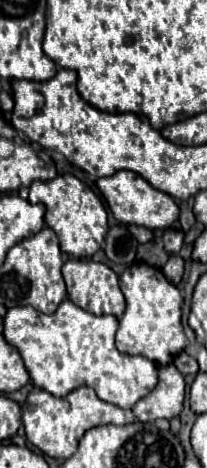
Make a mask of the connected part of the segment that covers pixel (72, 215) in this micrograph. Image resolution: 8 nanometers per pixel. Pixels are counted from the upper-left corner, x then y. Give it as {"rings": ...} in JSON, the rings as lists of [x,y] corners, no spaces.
{"rings":[[[57,175],[51,181],[35,181],[29,191],[31,203],[43,203],[47,207],[45,223],[57,233],[61,251],[71,257],[91,257],[103,245],[107,235],[107,211],[101,199],[73,175]]]}

